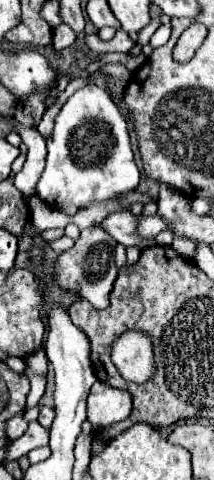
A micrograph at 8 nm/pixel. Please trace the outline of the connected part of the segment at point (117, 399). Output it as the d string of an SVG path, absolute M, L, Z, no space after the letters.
M95 382L87 400L87 412L89 422L93 428L105 428L113 422L125 420L129 416L131 394L113 386L107 386L105 382Z

